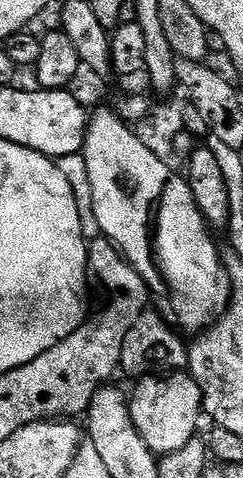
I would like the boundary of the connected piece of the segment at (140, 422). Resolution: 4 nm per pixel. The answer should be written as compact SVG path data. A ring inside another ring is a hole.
M159 374L137 381L138 389L129 397L136 430L159 457L172 454L199 435L198 419L203 419L202 388L189 374Z

